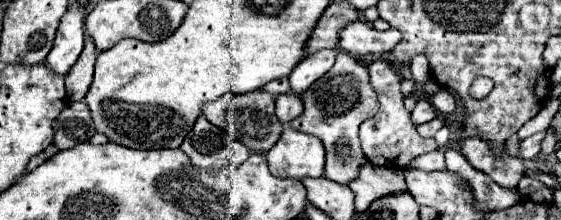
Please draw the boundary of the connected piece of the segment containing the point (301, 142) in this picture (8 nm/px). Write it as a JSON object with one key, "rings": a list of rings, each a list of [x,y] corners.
{"rings":[[[287,126],[279,142],[267,152],[267,162],[279,178],[317,178],[325,168],[325,148],[317,136]]]}

